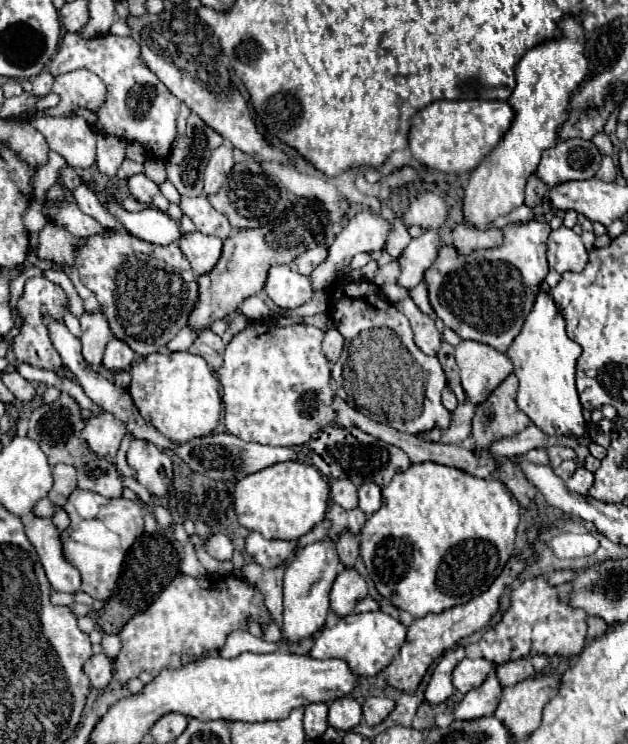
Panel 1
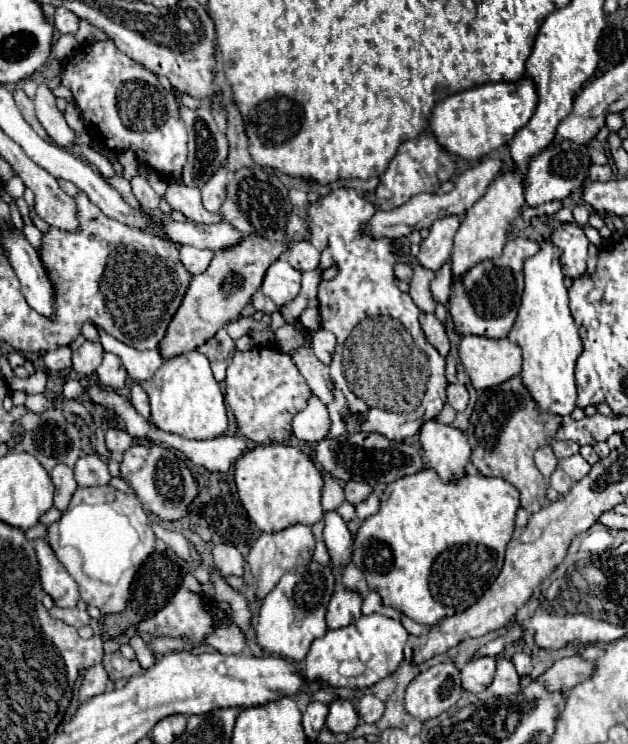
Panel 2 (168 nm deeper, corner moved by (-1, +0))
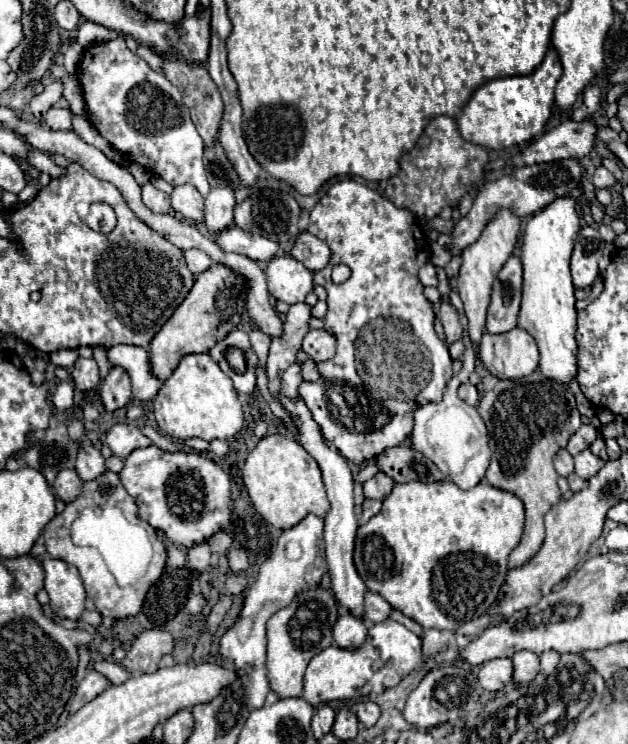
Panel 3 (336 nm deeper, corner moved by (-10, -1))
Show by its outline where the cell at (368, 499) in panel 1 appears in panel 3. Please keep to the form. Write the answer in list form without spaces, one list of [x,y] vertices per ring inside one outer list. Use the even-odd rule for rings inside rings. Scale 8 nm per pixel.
[[[364,500],[364,506],[362,506],[364,510],[362,510],[362,522],[368,522],[372,516],[376,516],[378,512],[380,512],[380,508],[382,508],[382,502],[380,500]]]

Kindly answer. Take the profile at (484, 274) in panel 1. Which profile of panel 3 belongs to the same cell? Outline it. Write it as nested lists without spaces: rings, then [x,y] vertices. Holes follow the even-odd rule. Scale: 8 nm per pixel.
[[[510,256],[494,282],[492,302],[488,306],[486,320],[486,330],[490,334],[500,334],[516,328],[520,296],[522,296],[522,264],[518,256]]]

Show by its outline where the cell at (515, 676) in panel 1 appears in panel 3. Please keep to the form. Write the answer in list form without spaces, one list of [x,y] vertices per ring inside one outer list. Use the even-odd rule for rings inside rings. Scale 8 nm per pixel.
[[[544,652],[544,654],[540,656],[540,662],[542,662],[542,672],[544,672],[546,676],[550,676],[550,674],[556,670],[558,660],[560,660],[560,654],[558,654],[558,652]]]

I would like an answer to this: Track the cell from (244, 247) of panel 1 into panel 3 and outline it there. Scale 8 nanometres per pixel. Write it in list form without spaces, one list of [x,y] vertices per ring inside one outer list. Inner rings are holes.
[[[212,264],[196,278],[192,292],[188,292],[180,308],[176,308],[176,312],[168,318],[168,324],[164,324],[164,328],[160,328],[160,332],[152,338],[152,344],[148,348],[152,374],[164,382],[186,354],[210,352],[216,342],[224,340],[228,332],[236,330],[240,316],[244,314],[244,306],[246,280],[236,276],[230,268],[222,264]]]

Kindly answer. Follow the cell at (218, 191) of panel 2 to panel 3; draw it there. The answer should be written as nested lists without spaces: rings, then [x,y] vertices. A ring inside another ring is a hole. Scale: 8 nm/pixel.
[[[212,188],[206,196],[204,228],[210,234],[220,234],[234,226],[234,192],[232,188]]]

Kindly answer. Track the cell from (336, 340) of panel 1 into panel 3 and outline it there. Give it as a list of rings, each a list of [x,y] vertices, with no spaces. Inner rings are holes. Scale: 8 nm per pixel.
[[[308,330],[308,334],[302,340],[302,350],[314,362],[330,360],[336,352],[336,338],[326,330]]]

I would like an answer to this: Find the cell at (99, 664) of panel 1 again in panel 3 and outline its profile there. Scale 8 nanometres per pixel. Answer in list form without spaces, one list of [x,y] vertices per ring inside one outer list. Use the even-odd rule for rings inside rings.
[[[90,670],[90,672],[86,674],[86,678],[84,678],[84,680],[78,684],[78,688],[76,688],[76,694],[74,694],[72,702],[70,702],[70,712],[78,712],[84,704],[88,704],[90,700],[94,700],[94,698],[96,698],[100,692],[104,692],[108,686],[110,686],[110,682],[108,682],[102,674]]]

